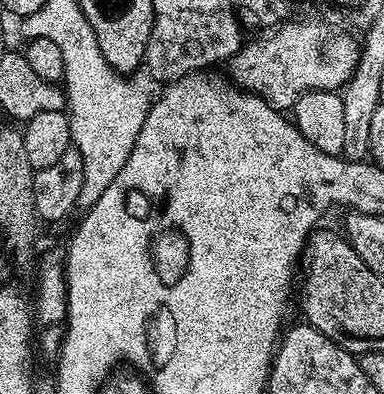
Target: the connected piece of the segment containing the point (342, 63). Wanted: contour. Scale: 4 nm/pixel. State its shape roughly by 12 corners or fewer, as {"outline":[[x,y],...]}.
{"outline":[[315,18],[244,41],[230,81],[287,112],[353,76],[357,38]]}

